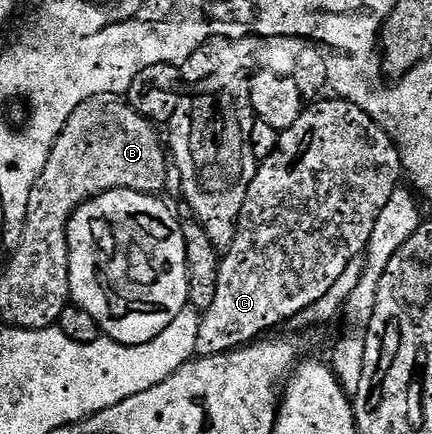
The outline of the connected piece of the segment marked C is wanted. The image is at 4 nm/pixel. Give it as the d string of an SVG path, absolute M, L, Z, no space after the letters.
M318 99L303 108L292 127L281 130L272 155L261 158L238 216L235 241L221 254L212 305L201 314L196 354L211 357L257 342L269 329L285 326L304 307L324 299L348 263L365 254L373 227L403 176L402 156L386 131L350 101Z

